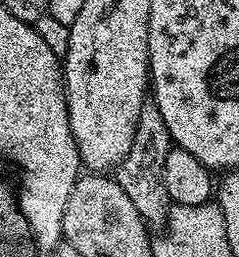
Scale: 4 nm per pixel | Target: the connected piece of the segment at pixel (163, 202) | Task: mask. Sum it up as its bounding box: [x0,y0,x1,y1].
[115,105,171,228]

